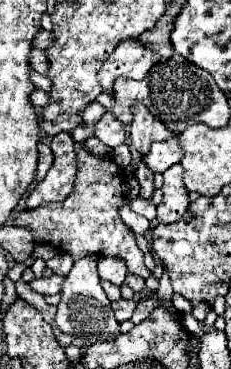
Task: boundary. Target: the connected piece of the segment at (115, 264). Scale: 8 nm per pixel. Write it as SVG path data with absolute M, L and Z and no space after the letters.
M102 258L102 280L108 280L116 286L120 286L124 282L126 276L126 264L120 258Z

